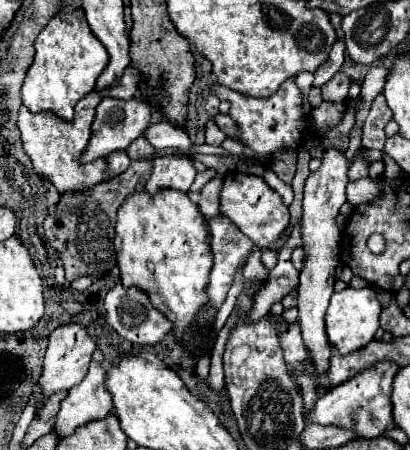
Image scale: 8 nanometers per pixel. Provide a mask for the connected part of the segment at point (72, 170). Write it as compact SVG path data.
M89 92L77 104L77 118L73 122L61 122L61 118L53 118L53 114L33 114L21 106L19 110L19 130L25 154L31 158L33 168L39 178L49 180L61 194L87 190L89 186L101 184L107 178L107 160L97 158L89 164L81 162L81 154L91 138L91 124L95 118L95 108L101 102L101 94Z

